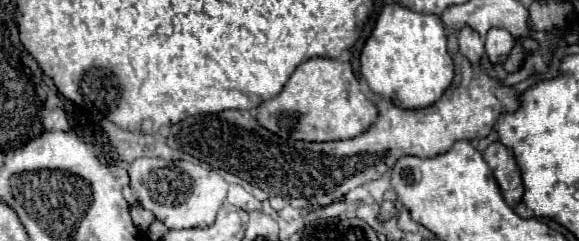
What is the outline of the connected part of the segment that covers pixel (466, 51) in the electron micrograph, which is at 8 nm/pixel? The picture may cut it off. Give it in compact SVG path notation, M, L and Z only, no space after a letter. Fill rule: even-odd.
M464 26L460 30L460 36L458 36L458 44L460 44L460 52L472 62L472 64L478 64L482 54L484 54L484 42L482 38L478 36L478 32L470 26Z

